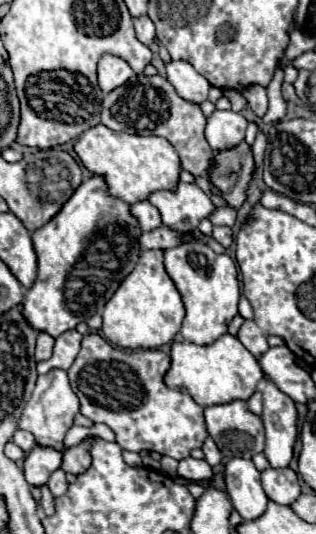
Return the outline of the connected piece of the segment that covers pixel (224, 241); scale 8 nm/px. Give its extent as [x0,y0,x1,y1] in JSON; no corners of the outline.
[212,226,232,248]

